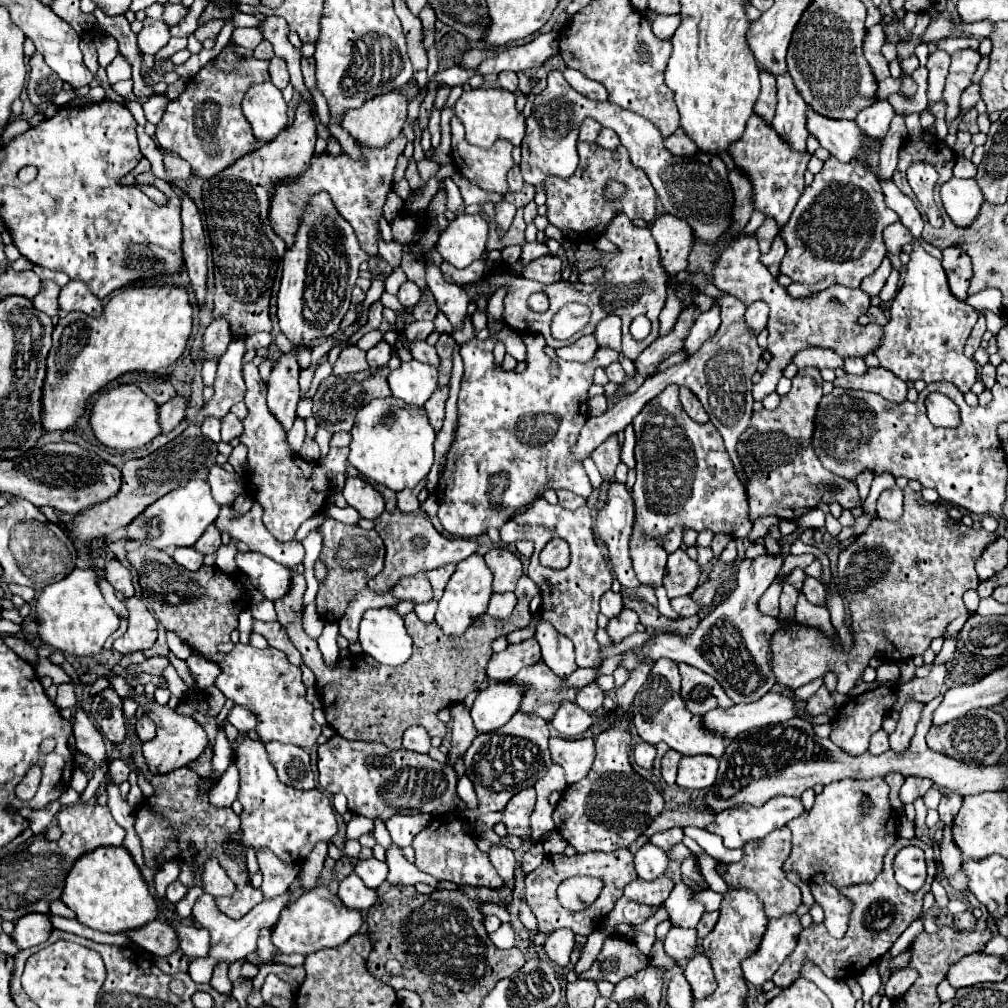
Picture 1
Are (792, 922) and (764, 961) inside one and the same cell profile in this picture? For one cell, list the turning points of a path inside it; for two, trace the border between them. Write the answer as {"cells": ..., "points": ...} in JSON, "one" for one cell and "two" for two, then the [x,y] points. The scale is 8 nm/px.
{"cells":"one","points":[[785,933],[765,953]]}

